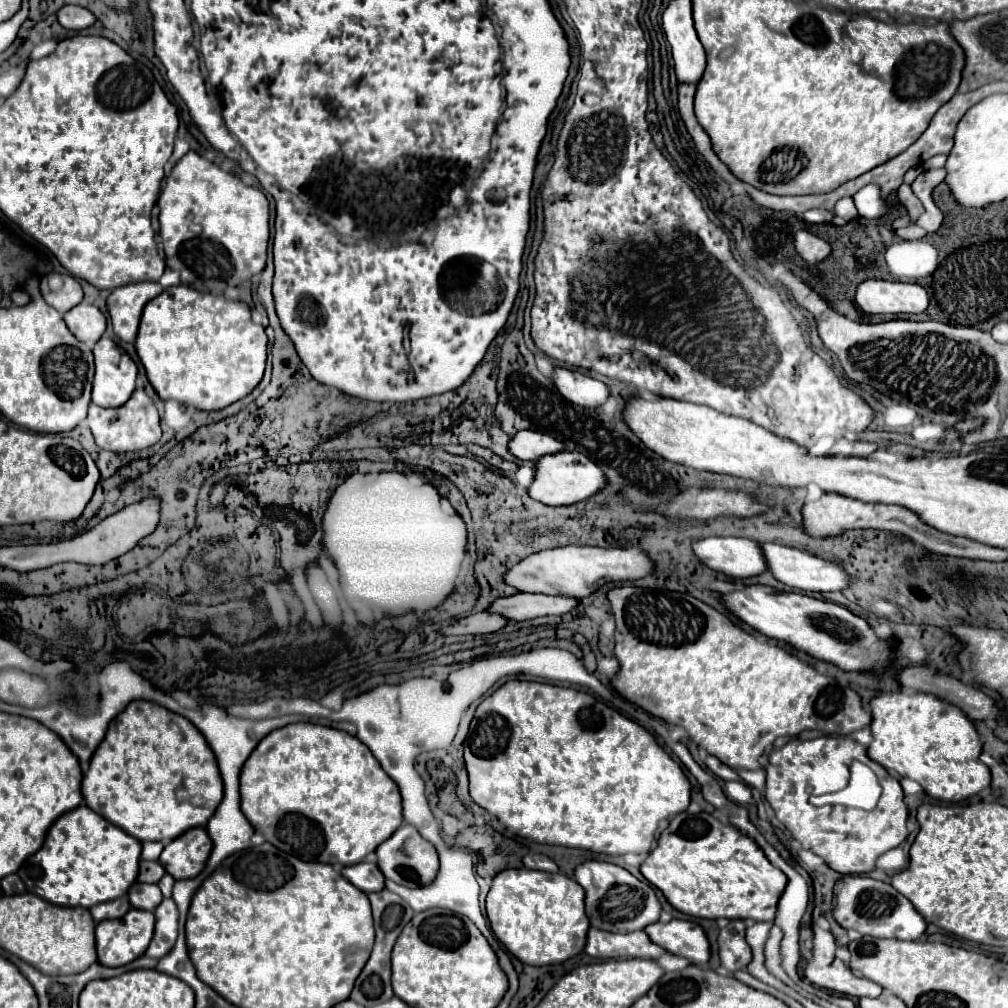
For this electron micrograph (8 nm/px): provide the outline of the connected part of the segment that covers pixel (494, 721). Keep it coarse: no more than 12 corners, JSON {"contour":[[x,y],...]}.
{"contour":[[508,680],[472,800],[540,844],[650,852],[690,782],[632,718]]}

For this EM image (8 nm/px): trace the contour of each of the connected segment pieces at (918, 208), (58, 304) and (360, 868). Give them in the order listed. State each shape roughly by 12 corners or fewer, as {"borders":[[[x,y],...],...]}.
{"borders":[[[910,184],[898,188],[898,202],[912,218],[922,212],[922,202],[912,192]],[[41,276],[44,300],[66,314],[84,300],[72,276]],[[376,864],[344,866],[344,874],[366,894],[384,888]]]}

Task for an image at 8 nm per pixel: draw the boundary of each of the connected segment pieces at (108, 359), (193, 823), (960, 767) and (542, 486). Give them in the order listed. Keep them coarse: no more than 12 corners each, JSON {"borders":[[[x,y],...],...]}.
{"borders":[[[110,338],[94,346],[92,402],[122,406],[136,364]],[[136,700],[82,780],[140,842],[206,826],[222,778],[202,732]],[[932,694],[872,698],[868,756],[946,802],[990,786],[982,742]],[[578,452],[536,462],[528,492],[570,506],[606,488],[606,474]]]}

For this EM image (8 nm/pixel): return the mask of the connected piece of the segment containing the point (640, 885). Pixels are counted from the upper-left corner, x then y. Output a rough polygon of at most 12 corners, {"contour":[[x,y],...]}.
{"contour":[[608,862],[576,868],[590,924],[634,932],[660,918],[648,882]]}

